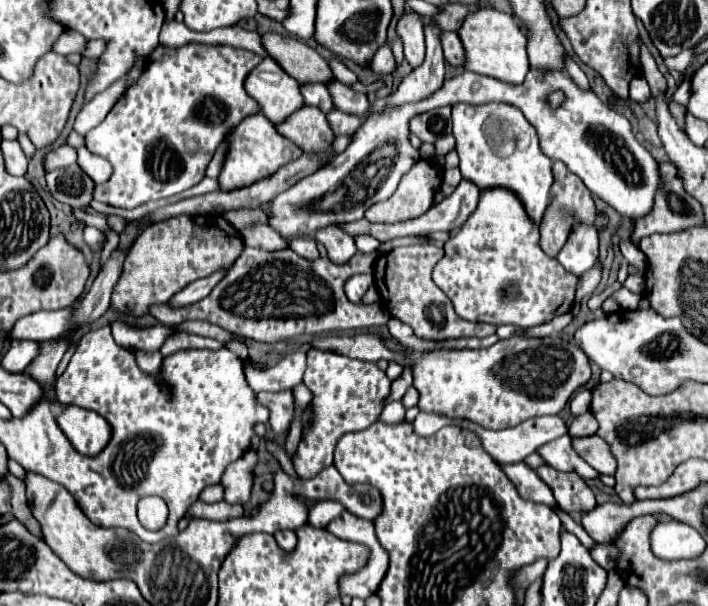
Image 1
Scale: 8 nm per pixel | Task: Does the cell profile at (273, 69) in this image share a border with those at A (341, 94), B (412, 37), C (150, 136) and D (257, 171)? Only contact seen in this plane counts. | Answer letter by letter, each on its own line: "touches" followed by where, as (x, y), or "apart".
A: apart
B: apart
C: touches (247, 90)
D: touches (267, 118)

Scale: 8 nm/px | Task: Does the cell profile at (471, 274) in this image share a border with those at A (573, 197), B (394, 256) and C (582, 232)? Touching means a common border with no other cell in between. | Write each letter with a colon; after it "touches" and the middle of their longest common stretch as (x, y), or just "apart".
A: touches (540, 245)
B: touches (451, 300)
C: touches (565, 268)

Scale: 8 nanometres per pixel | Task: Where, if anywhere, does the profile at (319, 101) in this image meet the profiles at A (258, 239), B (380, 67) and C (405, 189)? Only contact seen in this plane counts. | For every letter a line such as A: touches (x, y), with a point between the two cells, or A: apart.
A: apart
B: apart
C: apart

